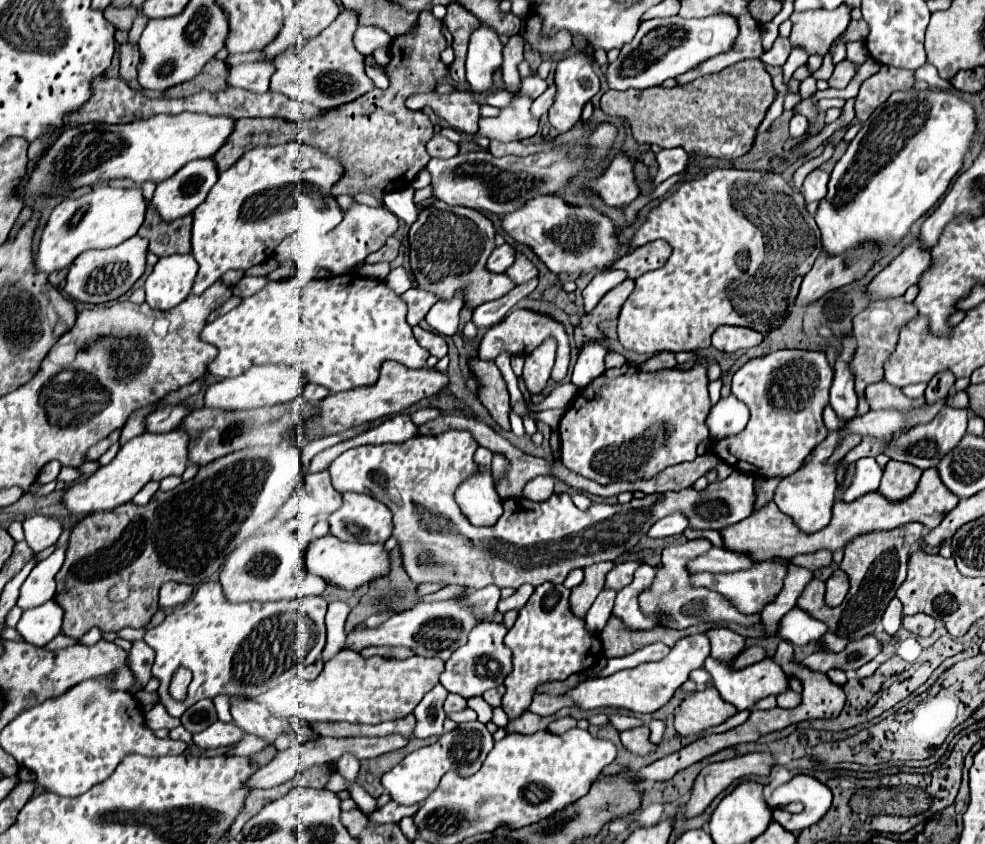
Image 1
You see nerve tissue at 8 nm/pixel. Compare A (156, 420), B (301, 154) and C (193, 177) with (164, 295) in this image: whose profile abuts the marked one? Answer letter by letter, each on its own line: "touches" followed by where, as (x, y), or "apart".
A: apart
B: touches (197, 271)
C: apart

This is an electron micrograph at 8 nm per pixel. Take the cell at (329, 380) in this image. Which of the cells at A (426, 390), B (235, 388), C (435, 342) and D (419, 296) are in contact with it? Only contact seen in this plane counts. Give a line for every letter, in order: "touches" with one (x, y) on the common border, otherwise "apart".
A: touches (379, 375)
B: touches (272, 363)
C: touches (419, 343)
D: touches (406, 312)

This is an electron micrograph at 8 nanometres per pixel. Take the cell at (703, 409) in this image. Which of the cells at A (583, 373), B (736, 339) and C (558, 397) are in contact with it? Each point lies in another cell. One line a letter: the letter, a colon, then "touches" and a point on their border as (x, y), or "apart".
A: touches (593, 380)
B: apart
C: touches (573, 400)

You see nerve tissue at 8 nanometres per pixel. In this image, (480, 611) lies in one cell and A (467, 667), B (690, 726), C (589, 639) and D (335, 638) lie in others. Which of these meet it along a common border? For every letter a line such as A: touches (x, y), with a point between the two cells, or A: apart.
A: touches (466, 639)
B: apart
C: apart
D: touches (344, 640)

